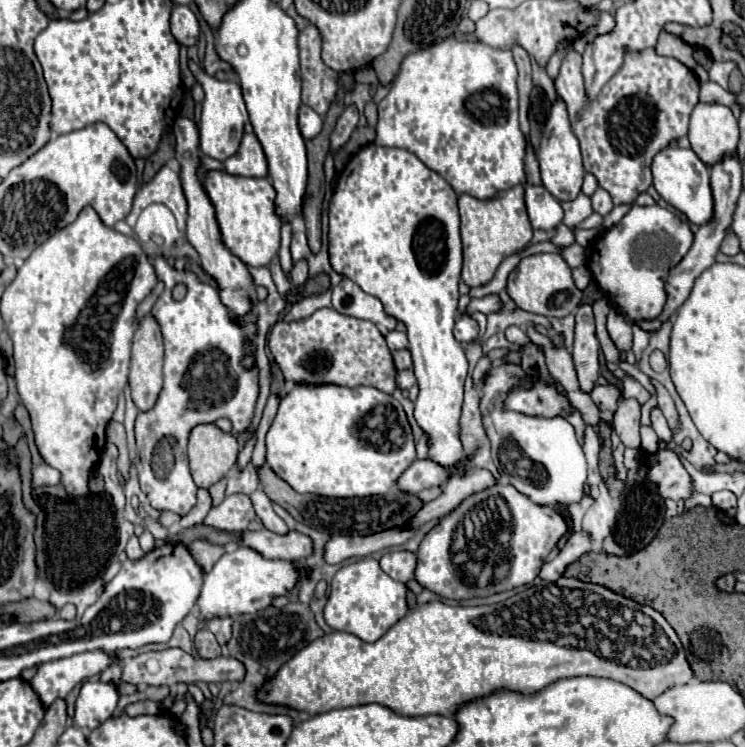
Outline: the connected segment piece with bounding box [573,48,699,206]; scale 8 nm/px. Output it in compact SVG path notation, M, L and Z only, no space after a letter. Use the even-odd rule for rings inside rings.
M647 48L643 52L627 52L623 68L573 120L583 166L609 192L615 206L633 204L651 186L649 164L653 156L687 134L689 116L697 102L699 80L695 74L679 60L657 56L653 48Z

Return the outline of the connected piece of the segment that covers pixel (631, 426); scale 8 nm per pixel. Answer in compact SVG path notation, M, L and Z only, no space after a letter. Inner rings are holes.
M621 400L617 412L613 414L613 430L627 448L639 448L639 402Z

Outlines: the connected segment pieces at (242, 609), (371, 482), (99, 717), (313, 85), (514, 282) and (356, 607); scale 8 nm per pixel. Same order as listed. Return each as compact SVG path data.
M237 546L233 552L223 554L203 580L203 588L197 598L201 620L265 610L277 596L287 596L295 584L303 578L309 578L309 574L311 568L301 568L297 562L269 560L249 546Z
M295 382L281 398L277 416L267 432L267 464L297 492L309 492L327 498L375 496L389 492L395 480L415 460L415 444L411 426L401 404L391 396L371 386L345 388L337 384L307 384Z
M83 682L81 692L75 700L73 724L77 728L93 730L103 724L117 708L117 688L103 682Z
M307 26L299 34L299 58L301 58L301 82L303 104L325 116L339 88L339 74L327 68L321 60L321 40L315 26Z
M531 254L521 258L517 268L507 278L507 294L517 304L517 308L525 312L541 316L559 316L559 318L575 312L583 296L575 288L571 268L561 258L561 254Z
M363 558L353 564L343 566L333 582L331 592L327 596L327 604L323 610L325 622L339 632L349 632L363 642L379 640L395 622L399 622L407 614L405 602L405 584L393 580L379 568L379 562L373 558Z

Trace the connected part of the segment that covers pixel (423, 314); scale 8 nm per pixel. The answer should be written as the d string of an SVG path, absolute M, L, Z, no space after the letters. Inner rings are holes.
M367 144L363 146L351 160L349 164L343 168L335 194L331 198L331 206L329 206L329 258L331 258L331 266L351 278L363 292L379 298L385 306L385 312L393 318L397 318L399 322L403 322L407 326L407 336L409 336L409 352L413 358L413 372L419 384L419 394L415 400L415 420L421 426L421 430L427 436L427 456L429 460L433 460L435 464L451 470L455 468L459 462L463 462L465 452L463 452L463 444L459 440L459 418L461 418L461 404L463 404L463 384L467 378L467 358L463 352L463 346L453 338L453 322L457 316L457 298L459 298L459 274L461 274L461 236L459 236L459 212L457 212L457 194L455 190L433 170L429 170L413 152L409 150L401 150L401 148L381 148L375 144Z

